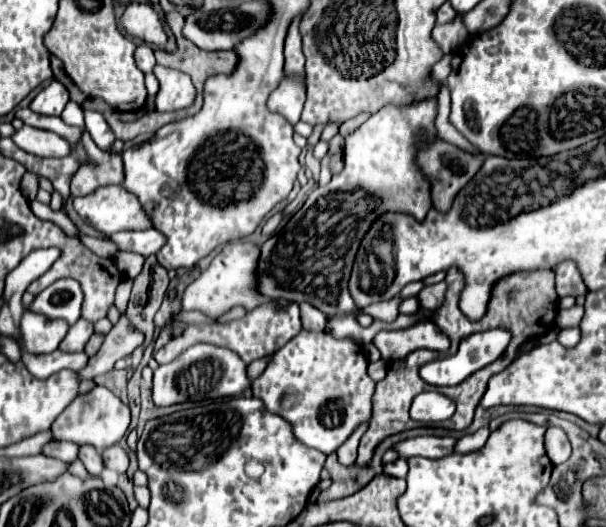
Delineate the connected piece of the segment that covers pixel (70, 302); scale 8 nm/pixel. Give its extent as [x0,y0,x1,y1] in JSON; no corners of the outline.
[29,287,83,325]

